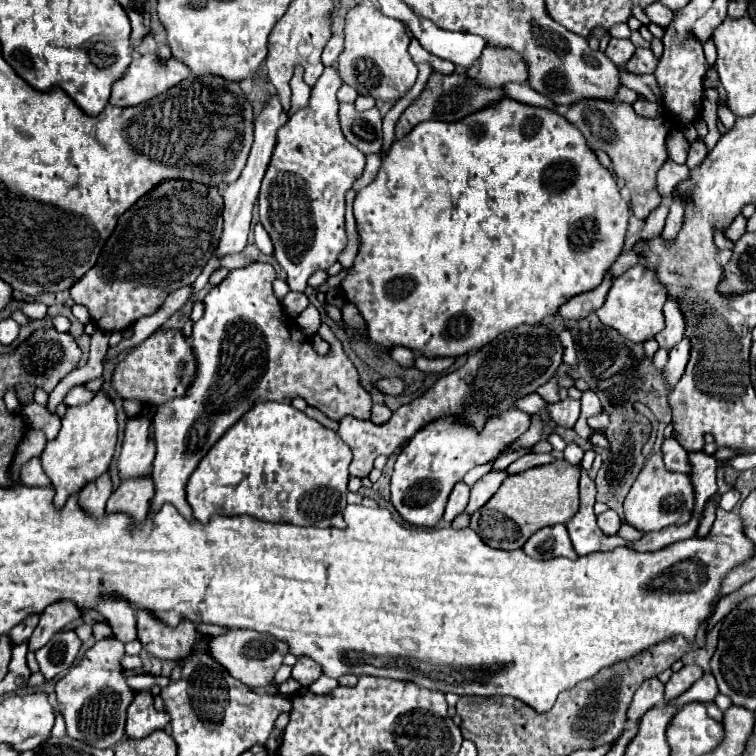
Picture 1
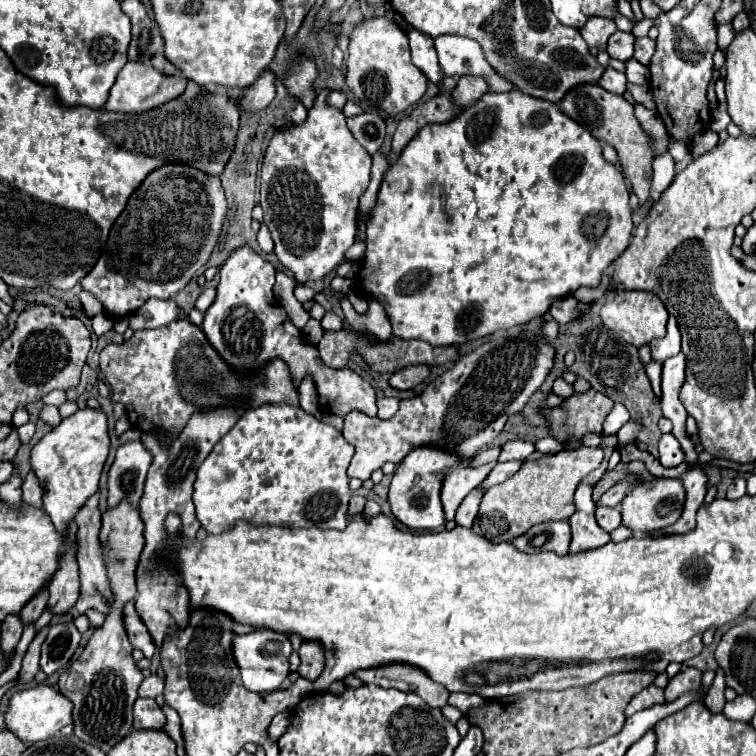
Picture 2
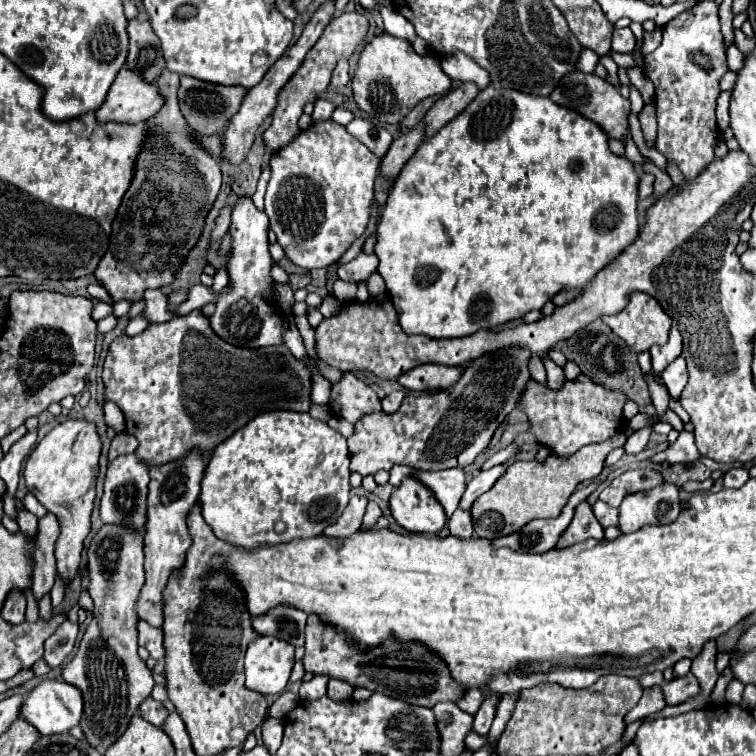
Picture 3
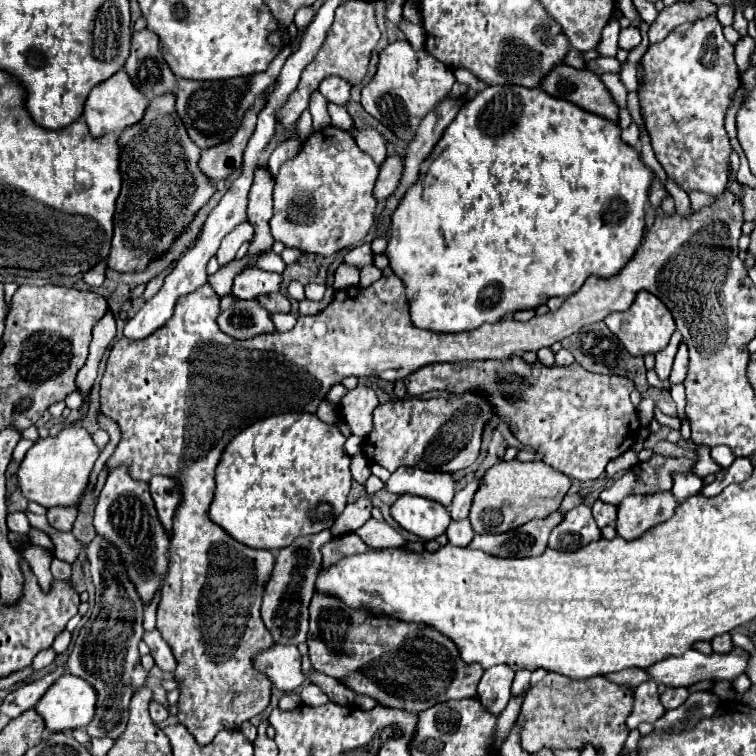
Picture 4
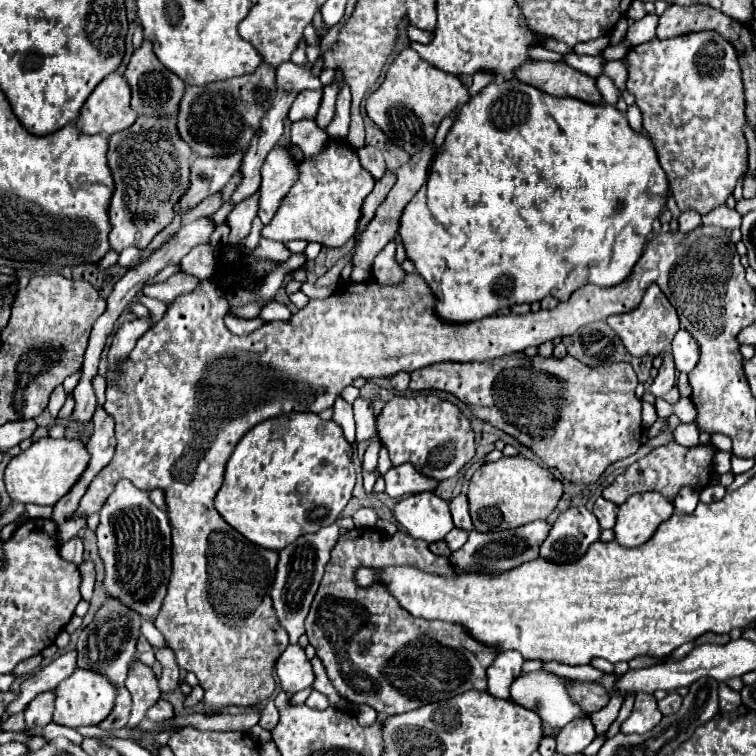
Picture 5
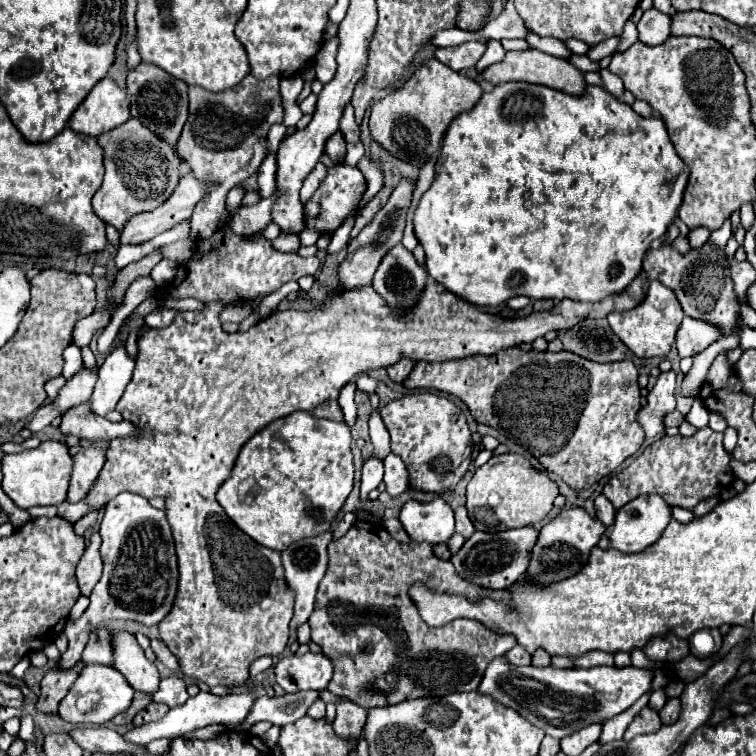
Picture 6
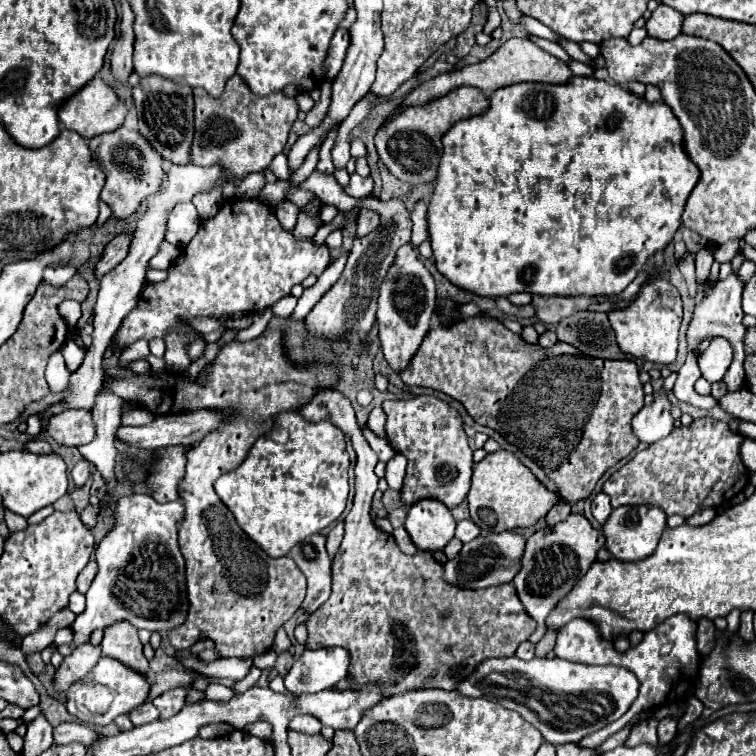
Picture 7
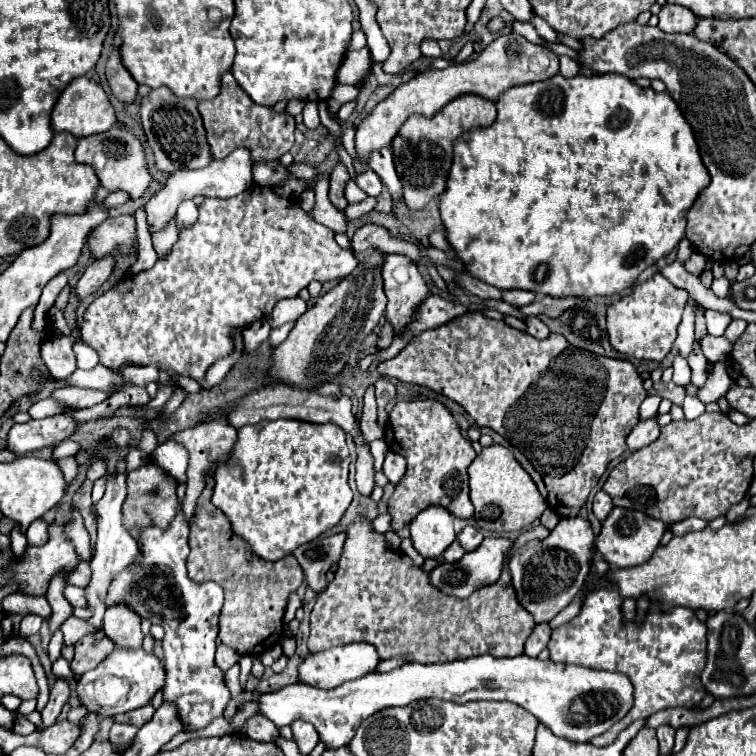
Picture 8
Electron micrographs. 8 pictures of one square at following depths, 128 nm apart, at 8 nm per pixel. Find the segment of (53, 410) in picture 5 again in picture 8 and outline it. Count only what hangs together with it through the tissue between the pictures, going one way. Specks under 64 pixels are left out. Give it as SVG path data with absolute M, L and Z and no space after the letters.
M78 330L70 338L60 336L54 340L48 340L42 348L42 360L48 366L48 372L54 380L64 380L76 370L76 358L72 352L74 340L80 336Z

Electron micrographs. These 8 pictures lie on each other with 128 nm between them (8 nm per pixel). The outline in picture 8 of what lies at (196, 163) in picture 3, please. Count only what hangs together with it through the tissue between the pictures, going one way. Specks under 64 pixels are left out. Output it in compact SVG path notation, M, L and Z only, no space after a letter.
M118 126L110 128L108 132L102 132L96 136L86 136L84 140L78 140L76 160L80 164L88 164L96 170L96 174L100 178L100 186L104 190L108 190L108 192L124 190L124 192L128 192L130 200L142 198L146 188L152 182L152 174L148 170L142 142L134 134L130 134L128 130L122 130Z

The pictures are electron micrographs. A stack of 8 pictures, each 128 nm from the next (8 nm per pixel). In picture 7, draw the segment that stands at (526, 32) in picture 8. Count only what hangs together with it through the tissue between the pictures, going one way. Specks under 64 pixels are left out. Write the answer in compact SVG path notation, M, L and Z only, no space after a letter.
M530 36L530 40L534 40L542 50L546 50L548 54L560 58L562 62L570 62L570 60L572 60L572 58L568 56L568 52L566 52L560 44L554 44L554 42L548 42L548 40L542 40L542 38L536 38L536 36Z

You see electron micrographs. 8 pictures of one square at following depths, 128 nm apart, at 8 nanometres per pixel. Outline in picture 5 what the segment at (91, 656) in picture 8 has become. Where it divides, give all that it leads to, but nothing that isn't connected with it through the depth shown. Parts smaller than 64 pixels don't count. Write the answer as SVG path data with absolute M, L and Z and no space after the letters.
M44 692L28 704L28 708L24 710L24 722L28 730L52 722L52 692Z

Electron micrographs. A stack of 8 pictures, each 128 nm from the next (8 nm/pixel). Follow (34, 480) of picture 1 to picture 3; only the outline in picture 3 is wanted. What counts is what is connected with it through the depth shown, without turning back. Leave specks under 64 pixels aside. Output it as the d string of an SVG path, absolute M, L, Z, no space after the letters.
M28 492L26 494L26 498L22 500L22 504L24 504L24 508L28 510L28 512L32 512L34 516L38 516L38 518L42 518L44 514L46 514L46 508L36 500L36 496L32 494L32 492Z

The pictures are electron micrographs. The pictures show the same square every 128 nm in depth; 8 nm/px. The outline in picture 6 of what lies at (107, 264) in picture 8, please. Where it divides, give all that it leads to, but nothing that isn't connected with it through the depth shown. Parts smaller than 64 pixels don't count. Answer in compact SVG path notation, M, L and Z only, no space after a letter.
M186 172L180 178L180 184L172 192L172 196L160 208L156 208L154 212L144 212L140 216L134 216L126 224L126 228L120 236L120 244L146 242L166 230L174 228L182 220L188 220L192 216L196 202L200 202L204 198L204 192L206 192L204 184L200 184L200 180L192 172Z

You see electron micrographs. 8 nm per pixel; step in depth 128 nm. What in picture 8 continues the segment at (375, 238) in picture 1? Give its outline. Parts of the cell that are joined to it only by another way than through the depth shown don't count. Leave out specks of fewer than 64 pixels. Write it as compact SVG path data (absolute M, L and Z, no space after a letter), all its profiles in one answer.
M578 74L574 78L564 78L564 76L554 76L546 82L532 82L532 84L522 84L522 86L514 86L514 88L508 88L506 92L500 94L498 102L496 102L496 108L498 108L498 116L496 120L488 126L488 128L472 128L468 132L464 132L456 142L454 142L454 158L452 158L452 166L450 166L450 172L448 172L448 180L446 180L446 190L440 194L440 218L442 218L442 224L444 224L444 230L446 230L446 240L454 252L454 256L464 264L464 268L478 280L486 282L486 284L492 284L496 286L498 290L514 290L514 288L520 288L520 290L530 290L530 292L540 292L540 294L548 294L548 296L614 296L614 294L620 294L622 290L626 288L632 288L636 278L640 276L640 272L652 264L658 262L658 258L662 256L668 256L676 246L678 242L682 240L684 236L684 230L686 230L686 212L688 212L688 204L692 204L692 200L696 200L696 192L700 192L700 188L704 188L704 184L708 184L708 174L704 172L704 164L700 164L700 154L696 152L696 140L692 136L692 128L688 128L688 122L684 120L684 116L680 116L680 110L676 108L676 102L672 100L672 96L668 96L666 92L654 92L652 88L640 88L638 84L634 84L632 80L628 80L626 76L620 76L620 74Z

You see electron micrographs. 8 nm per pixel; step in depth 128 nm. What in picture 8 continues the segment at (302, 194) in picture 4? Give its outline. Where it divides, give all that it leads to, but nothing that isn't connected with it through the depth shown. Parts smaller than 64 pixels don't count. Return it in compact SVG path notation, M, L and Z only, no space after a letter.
M372 170L356 176L356 184L358 184L368 196L378 196L380 190L382 190L382 182L380 182L378 174L372 172Z

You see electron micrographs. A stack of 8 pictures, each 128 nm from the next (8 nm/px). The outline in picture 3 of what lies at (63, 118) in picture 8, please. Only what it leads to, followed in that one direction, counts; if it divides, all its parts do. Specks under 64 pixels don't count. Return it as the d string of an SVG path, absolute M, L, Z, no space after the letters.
M120 70L104 104L96 110L96 118L100 122L142 122L156 116L162 106L164 98L154 84L144 82L140 74Z

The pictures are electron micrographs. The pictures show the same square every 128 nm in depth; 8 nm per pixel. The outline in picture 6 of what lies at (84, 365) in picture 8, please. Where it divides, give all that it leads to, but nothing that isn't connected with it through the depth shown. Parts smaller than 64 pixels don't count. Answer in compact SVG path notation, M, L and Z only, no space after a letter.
M70 344L66 350L64 350L64 372L62 376L66 380L70 380L70 376L76 376L76 372L80 372L84 368L82 364L82 352L78 346Z

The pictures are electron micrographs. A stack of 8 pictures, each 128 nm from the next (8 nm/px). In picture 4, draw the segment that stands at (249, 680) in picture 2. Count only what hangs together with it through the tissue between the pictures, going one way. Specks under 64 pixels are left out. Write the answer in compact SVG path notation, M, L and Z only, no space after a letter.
M274 644L268 650L260 650L252 658L254 670L262 672L272 682L272 688L282 692L292 692L306 680L300 670L300 660L302 656L298 648L284 644Z

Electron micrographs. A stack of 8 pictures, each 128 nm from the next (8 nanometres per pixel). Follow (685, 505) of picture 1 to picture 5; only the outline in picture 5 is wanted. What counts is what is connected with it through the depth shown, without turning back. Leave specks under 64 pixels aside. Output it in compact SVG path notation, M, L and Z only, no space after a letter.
M660 492L634 494L618 508L618 520L614 526L616 540L628 548L640 546L672 514L674 504Z

